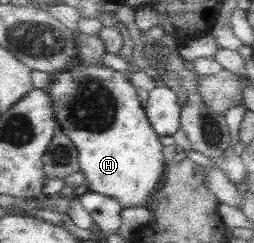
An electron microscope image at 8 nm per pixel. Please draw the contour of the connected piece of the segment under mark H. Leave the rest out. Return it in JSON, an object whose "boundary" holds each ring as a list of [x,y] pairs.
{"boundary":[[[78,61],[70,69],[51,75],[47,90],[54,101],[54,115],[59,128],[67,133],[79,149],[80,171],[85,174],[88,190],[115,198],[123,208],[147,207],[154,194],[161,192],[167,182],[167,162],[163,144],[155,132],[146,108],[139,100],[135,86],[127,74],[103,65],[86,65]]]}

